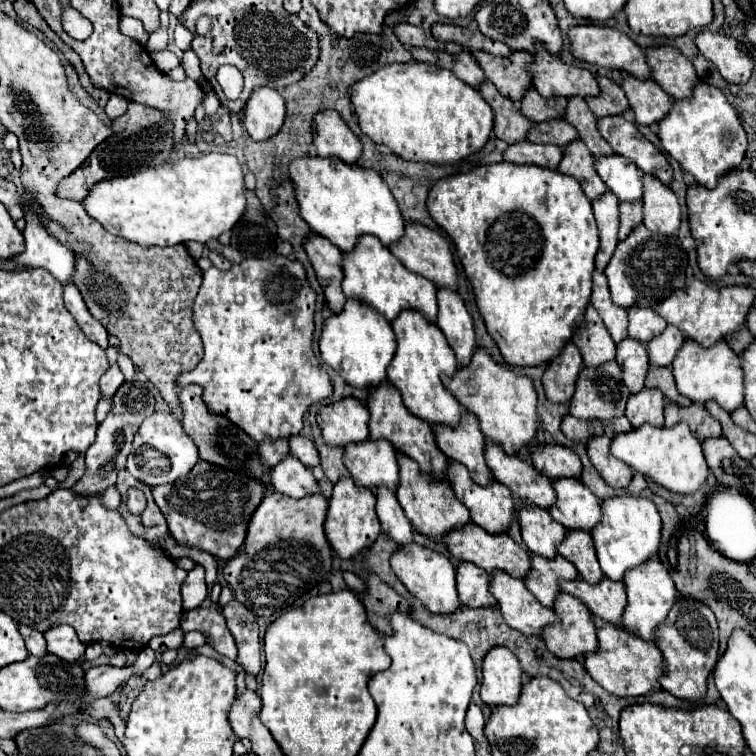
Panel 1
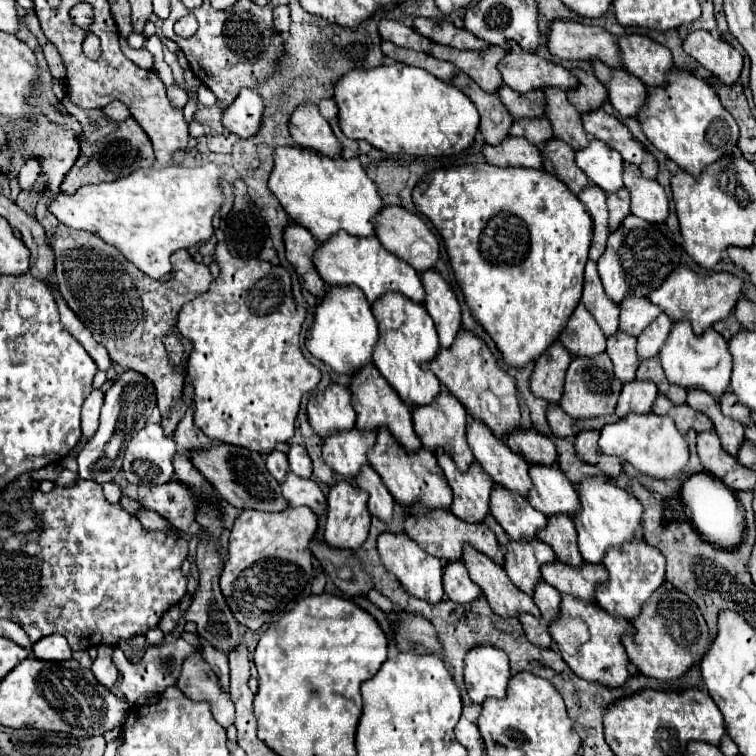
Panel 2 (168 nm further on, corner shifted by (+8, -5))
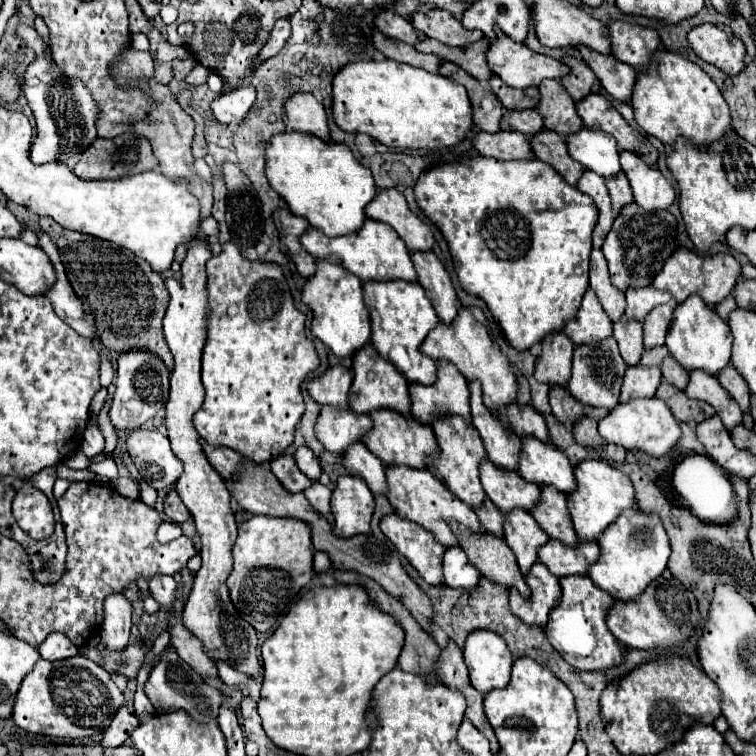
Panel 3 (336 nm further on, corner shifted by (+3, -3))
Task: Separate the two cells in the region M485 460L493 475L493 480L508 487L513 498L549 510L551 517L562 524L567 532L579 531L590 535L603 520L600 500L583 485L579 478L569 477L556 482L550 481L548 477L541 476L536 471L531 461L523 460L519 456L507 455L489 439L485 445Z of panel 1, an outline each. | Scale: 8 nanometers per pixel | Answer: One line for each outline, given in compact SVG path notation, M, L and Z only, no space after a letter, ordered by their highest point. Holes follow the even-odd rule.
M489 439L485 445L485 460L493 480L508 487L513 498L546 510L556 504L553 481L541 476L531 461L507 455Z
M563 478L553 482L556 504L549 509L554 520L562 524L567 532L591 534L603 520L601 502L583 485L580 479Z

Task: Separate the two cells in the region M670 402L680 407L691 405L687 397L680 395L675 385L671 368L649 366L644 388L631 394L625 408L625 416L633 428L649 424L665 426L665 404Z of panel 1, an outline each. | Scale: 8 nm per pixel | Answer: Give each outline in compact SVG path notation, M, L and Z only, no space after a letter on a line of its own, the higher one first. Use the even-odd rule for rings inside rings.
M649 366L649 371L646 374L645 385L646 389L658 389L665 397L665 402L687 407L691 405L691 401L687 397L680 395L675 385L674 375L671 368L656 368Z
M643 388L628 398L625 416L633 428L645 424L662 427L665 426L665 404L665 397L661 391Z

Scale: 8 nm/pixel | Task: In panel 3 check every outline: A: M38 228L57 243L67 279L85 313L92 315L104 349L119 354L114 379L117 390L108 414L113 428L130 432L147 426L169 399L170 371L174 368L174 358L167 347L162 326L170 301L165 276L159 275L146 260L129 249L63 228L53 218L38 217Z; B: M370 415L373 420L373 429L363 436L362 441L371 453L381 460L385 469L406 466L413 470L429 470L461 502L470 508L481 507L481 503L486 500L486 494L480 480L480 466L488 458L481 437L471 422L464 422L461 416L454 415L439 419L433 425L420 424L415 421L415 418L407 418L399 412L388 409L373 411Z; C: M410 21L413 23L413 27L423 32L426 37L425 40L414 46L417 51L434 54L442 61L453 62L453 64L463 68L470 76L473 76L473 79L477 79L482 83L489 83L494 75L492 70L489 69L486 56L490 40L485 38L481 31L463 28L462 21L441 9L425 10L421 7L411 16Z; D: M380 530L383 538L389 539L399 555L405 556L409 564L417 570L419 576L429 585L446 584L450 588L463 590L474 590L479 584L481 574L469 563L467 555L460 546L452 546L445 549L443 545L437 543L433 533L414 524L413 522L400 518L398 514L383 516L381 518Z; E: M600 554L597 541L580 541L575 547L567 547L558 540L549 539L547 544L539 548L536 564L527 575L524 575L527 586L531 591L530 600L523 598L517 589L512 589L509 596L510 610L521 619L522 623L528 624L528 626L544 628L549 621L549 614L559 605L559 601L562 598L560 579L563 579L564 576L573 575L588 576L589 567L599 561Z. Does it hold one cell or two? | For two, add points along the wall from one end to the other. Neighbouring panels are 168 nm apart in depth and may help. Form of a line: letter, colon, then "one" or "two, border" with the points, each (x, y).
A: two, border (119, 355), (125, 351), (145, 348), (158, 355), (169, 371)
B: two, border (432, 425), (438, 449), (437, 454), (428, 461), (426, 469)
C: two, border (426, 37), (428, 36), (453, 46), (465, 45), (484, 37)
D: two, border (446, 549), (443, 552), (441, 562), (444, 582)
E: two, border (537, 561), (540, 561), (559, 579)

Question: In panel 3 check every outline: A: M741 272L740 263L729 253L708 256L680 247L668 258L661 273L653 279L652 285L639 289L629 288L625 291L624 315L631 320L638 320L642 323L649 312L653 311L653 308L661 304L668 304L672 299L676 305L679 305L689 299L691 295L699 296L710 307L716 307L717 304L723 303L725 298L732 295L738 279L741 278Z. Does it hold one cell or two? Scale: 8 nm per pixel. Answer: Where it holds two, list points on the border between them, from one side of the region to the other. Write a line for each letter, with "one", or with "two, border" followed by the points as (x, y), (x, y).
A: two, border (652, 286), (666, 291), (672, 298)

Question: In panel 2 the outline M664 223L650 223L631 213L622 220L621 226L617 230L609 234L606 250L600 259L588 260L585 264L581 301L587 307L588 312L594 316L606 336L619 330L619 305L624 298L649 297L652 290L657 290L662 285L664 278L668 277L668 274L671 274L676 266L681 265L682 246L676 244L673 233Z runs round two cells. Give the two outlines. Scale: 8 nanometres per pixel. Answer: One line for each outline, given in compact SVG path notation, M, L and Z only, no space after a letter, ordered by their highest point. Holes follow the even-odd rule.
M631 213L622 220L621 226L617 230L609 234L606 250L597 260L597 269L606 296L616 304L620 305L624 298L649 297L652 290L657 290L662 285L664 278L668 277L668 274L671 274L676 266L681 265L682 246L676 244L673 233L664 223L650 223Z
M588 260L585 264L581 301L606 336L619 330L619 304L606 296L598 273L597 261Z

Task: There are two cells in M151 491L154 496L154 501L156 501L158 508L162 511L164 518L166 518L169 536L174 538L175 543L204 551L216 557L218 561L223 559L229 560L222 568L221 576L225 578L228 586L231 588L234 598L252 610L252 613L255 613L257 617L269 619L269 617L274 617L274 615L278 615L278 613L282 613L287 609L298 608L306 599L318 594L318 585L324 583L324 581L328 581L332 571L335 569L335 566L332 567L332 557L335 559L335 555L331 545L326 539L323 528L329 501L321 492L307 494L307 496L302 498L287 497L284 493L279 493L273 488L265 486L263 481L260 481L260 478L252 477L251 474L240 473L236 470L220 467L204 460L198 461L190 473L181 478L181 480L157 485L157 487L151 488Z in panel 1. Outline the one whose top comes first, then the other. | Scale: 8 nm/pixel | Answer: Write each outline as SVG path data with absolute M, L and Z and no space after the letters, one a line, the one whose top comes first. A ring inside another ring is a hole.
M204 460L198 461L190 473L181 480L151 488L154 501L166 518L169 536L174 538L174 542L188 548L204 551L216 557L218 561L230 560L241 552L241 547L244 545L248 534L248 525L264 498L266 490L268 490L268 487L265 486L263 481L260 481L260 478L220 467Z
M268 487L268 490L265 491L264 498L260 502L258 509L256 509L255 515L252 517L252 520L248 525L248 534L244 545L241 547L241 552L225 563L225 566L221 570L221 576L225 578L228 586L231 588L234 598L236 598L237 601L240 601L242 605L245 605L248 607L248 609L252 610L252 613L255 613L257 617L269 619L269 617L274 617L274 615L278 615L278 613L282 613L287 609L298 608L298 606L300 606L306 599L318 594L317 589L320 583L324 583L324 581L326 582L329 580L332 571L335 569L335 566L332 567L332 557L335 559L335 555L331 545L326 539L323 528L328 506L328 498L326 498L321 492L307 494L307 496L302 498L294 498L287 497L287 495L284 495L284 493L279 493L271 487Z

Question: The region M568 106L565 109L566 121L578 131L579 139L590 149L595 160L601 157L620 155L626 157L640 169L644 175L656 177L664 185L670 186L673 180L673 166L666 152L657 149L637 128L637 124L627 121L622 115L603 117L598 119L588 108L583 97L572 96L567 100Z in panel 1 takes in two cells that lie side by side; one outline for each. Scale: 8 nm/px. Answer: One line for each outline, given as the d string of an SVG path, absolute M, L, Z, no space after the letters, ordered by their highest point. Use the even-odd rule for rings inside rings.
M572 96L567 103L563 118L578 131L579 139L590 149L595 160L615 155L612 146L598 131L598 118L588 108L585 98Z
M615 115L598 119L597 127L616 155L632 161L644 175L656 177L666 186L672 184L672 161L640 133L637 124Z

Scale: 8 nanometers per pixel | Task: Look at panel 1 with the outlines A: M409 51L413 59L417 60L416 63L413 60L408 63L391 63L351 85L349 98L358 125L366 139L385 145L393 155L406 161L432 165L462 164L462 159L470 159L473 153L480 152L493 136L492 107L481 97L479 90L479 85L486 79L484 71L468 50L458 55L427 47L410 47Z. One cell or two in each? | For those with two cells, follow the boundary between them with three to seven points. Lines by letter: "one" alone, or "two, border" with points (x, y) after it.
A: two, border (417, 62), (433, 63), (450, 70), (460, 79), (478, 88)

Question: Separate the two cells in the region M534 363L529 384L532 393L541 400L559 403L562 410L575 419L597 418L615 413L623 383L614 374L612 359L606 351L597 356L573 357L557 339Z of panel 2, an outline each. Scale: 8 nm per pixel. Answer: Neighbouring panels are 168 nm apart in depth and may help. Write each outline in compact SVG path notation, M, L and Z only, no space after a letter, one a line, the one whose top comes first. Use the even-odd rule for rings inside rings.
M552 342L546 351L534 361L535 366L529 378L534 395L549 403L559 403L565 388L565 375L572 355L560 342Z
M607 352L597 356L572 356L565 375L565 388L559 406L571 418L597 418L615 413L623 383L614 374L612 359Z

